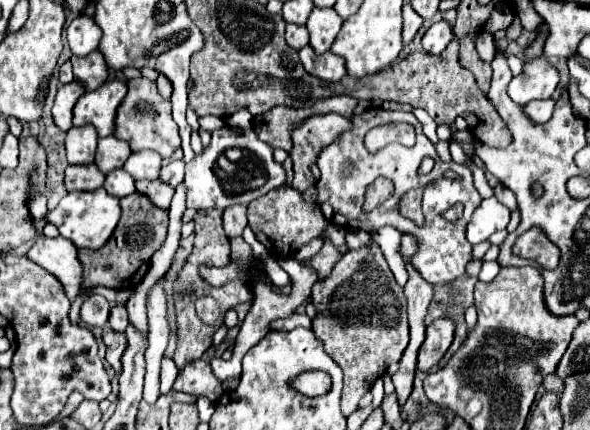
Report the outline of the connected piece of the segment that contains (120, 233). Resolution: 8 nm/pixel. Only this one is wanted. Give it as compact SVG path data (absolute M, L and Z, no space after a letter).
M133 192L121 198L121 208L123 208L121 226L115 228L113 238L105 244L105 250L97 250L97 252L79 250L79 258L83 264L83 288L89 286L107 286L115 290L135 288L143 280L151 256L165 242L167 224L169 224L167 212L153 206L147 196Z

